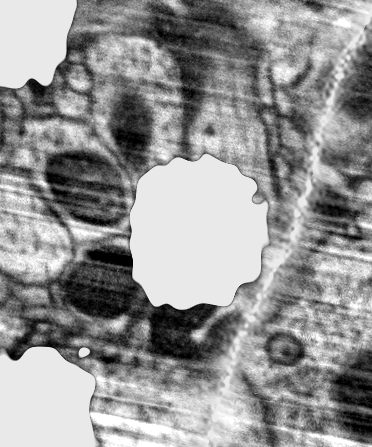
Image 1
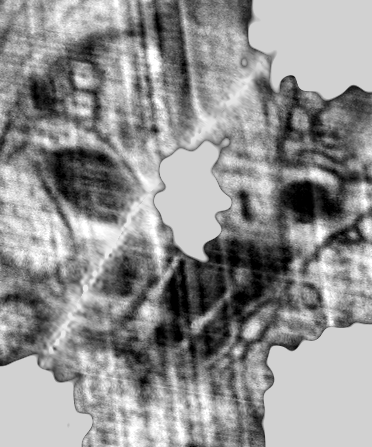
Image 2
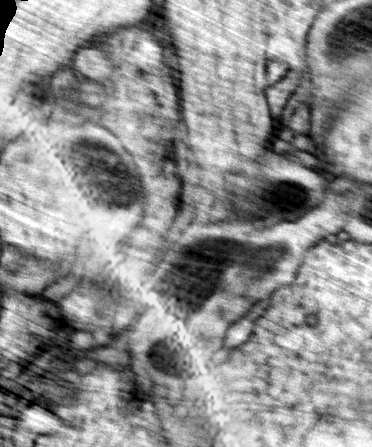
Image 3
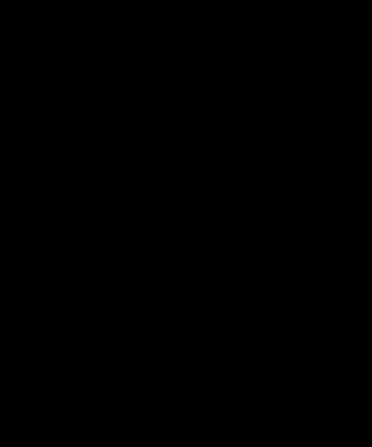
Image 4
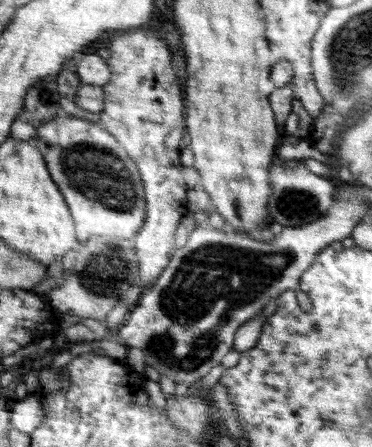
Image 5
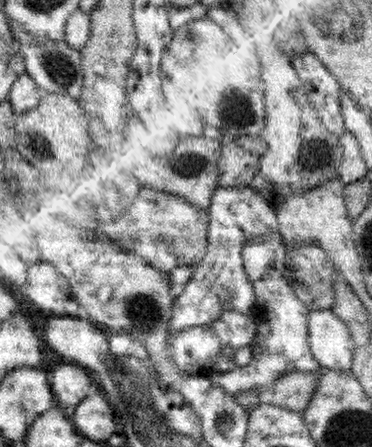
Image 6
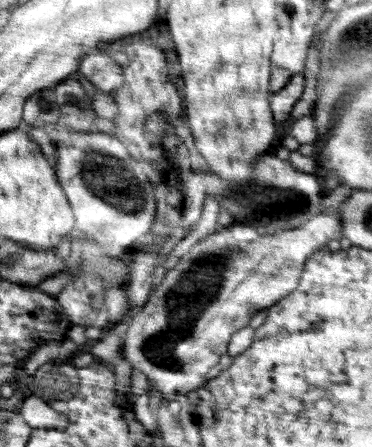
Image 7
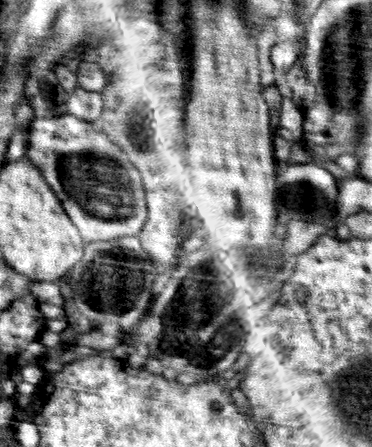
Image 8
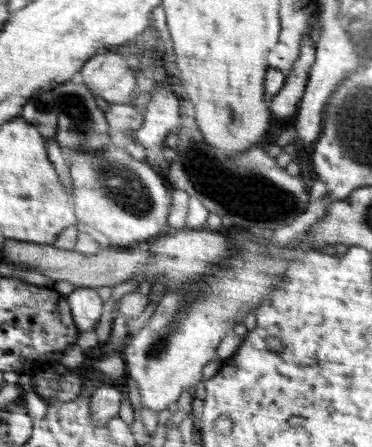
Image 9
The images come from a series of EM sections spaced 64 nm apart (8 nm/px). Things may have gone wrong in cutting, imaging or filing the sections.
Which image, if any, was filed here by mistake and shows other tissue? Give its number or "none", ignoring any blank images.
6

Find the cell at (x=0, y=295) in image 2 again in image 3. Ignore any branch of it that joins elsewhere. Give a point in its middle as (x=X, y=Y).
(x=18, y=273)

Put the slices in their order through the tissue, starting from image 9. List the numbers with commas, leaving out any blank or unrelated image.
9, 7, 3, 5, 2, 8, 1

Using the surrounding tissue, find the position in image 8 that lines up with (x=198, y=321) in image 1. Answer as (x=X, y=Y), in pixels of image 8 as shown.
(x=208, y=319)

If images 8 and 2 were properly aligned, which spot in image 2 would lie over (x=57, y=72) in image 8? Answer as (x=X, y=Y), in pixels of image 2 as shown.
(x=49, y=70)

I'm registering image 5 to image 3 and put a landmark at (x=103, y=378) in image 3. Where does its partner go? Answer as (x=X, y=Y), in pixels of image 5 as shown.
(x=98, y=371)

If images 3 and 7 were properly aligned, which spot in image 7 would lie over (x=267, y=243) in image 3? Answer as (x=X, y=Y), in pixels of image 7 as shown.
(x=272, y=250)

